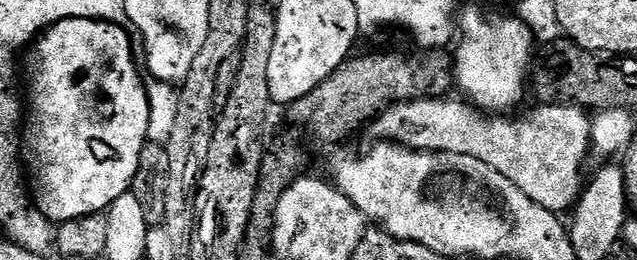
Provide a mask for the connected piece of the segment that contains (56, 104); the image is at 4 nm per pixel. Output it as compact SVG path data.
M63 19L53 23L35 40L36 48L28 55L28 79L26 75L26 118L22 123L22 162L30 180L30 190L37 209L59 225L74 221L78 217L107 212L109 205L118 197L129 194L134 177L138 173L138 157L142 157L144 144L148 142L150 125L149 88L144 87L145 76L136 68L136 55L132 52L132 39L119 23L104 22L102 19Z

